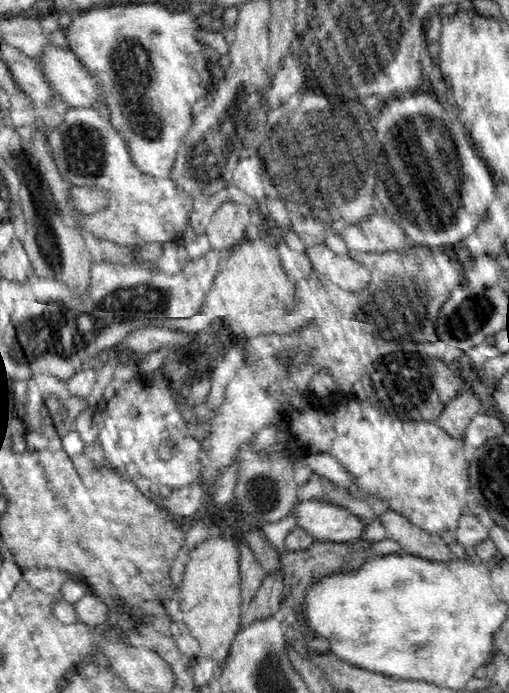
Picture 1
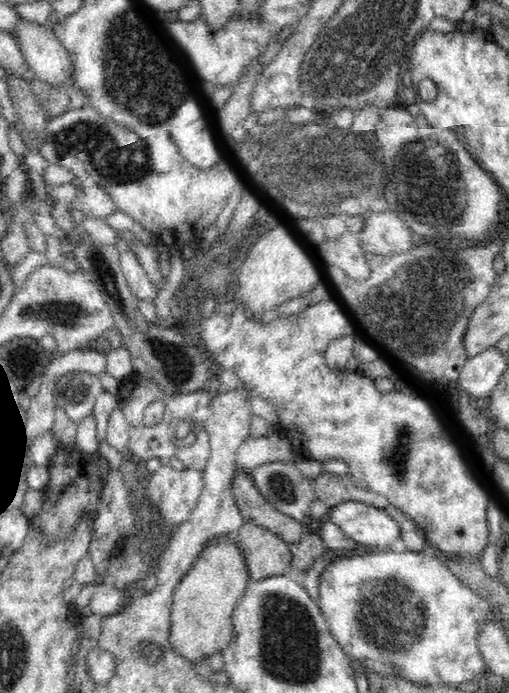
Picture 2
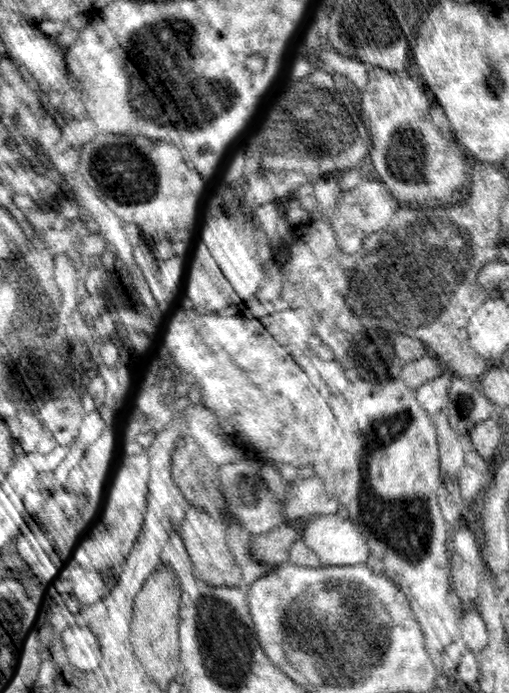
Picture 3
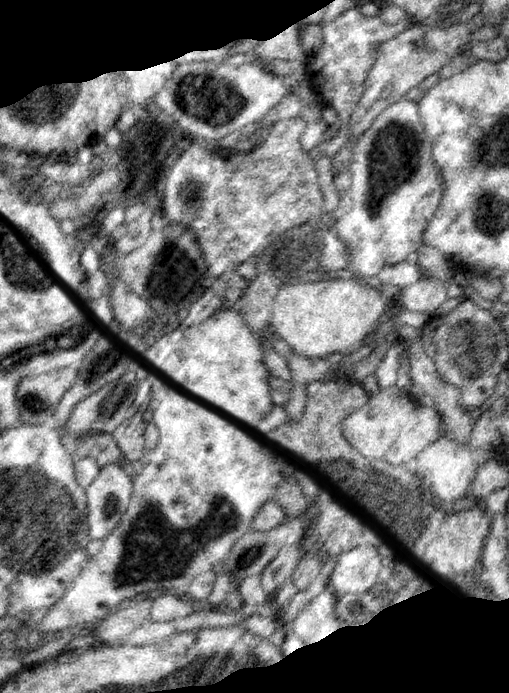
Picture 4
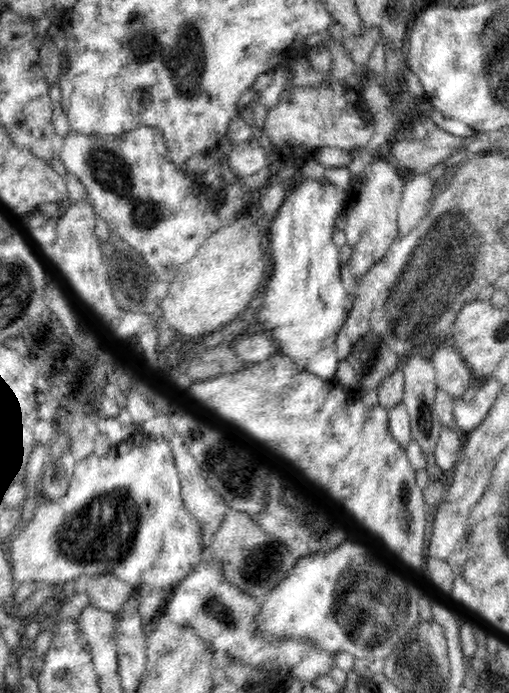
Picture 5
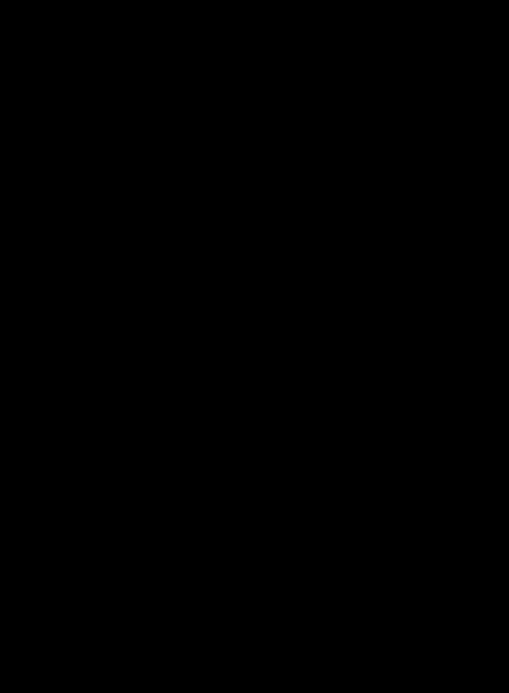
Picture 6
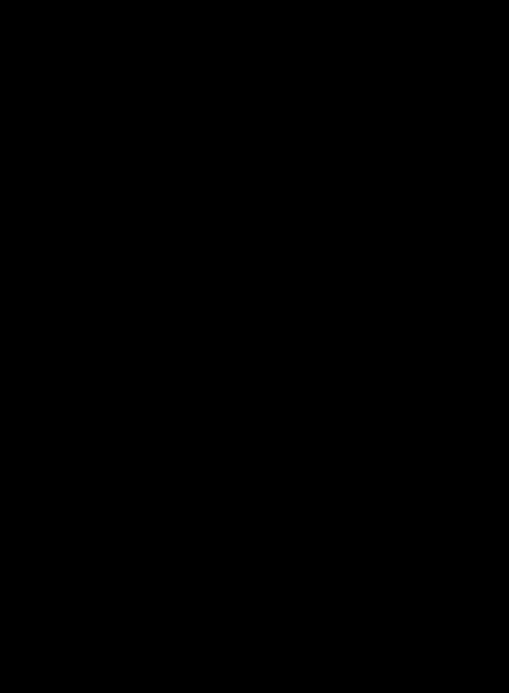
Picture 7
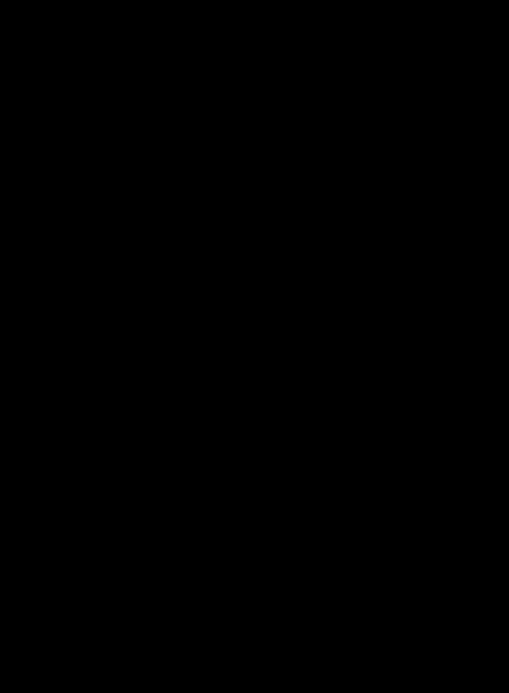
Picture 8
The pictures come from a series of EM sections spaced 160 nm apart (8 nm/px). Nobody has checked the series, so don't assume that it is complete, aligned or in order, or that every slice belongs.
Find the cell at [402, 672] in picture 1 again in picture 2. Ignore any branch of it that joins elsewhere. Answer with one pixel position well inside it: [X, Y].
[412, 617]

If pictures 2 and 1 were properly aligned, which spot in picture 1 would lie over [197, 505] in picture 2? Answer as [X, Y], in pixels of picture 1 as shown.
[187, 522]

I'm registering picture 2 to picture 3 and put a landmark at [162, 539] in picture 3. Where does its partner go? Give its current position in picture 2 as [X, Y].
[207, 544]

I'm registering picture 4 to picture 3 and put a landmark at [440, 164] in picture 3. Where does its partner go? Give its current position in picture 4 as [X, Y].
[463, 494]

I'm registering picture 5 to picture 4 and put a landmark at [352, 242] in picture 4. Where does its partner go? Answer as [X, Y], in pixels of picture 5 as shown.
[159, 247]

